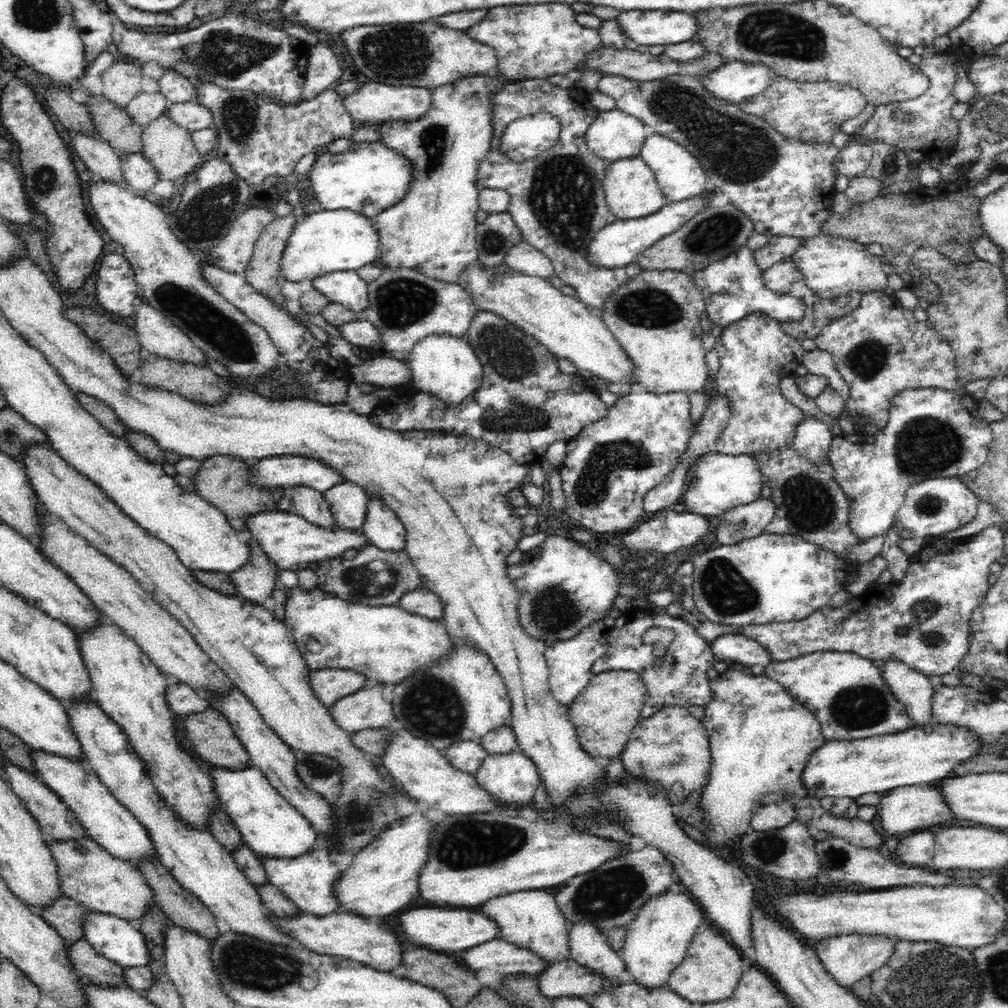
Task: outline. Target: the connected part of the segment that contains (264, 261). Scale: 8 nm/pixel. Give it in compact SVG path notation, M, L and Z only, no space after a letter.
M296 216L274 217L258 237L252 260L245 277L252 287L264 295L269 295L279 278L279 260L295 226Z

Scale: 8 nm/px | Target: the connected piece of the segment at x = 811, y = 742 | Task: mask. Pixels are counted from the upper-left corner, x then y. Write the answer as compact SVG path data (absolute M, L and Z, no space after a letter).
M727 669L709 679L709 683L712 698L704 705L701 721L709 736L712 764L701 799L702 812L707 814L707 826L701 830L710 843L725 848L728 842L750 829L754 808L758 801L768 797L768 793L770 796L774 793L792 793L802 798L808 797L808 789L802 781L802 772L808 756L818 750L826 739L814 714L790 695L784 685L765 674L756 676Z

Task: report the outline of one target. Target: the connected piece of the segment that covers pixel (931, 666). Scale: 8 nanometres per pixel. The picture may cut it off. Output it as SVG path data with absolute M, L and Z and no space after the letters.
M992 523L969 537L936 537L910 557L908 569L901 581L893 579L886 584L876 582L862 595L855 595L840 608L830 608L827 605L804 620L742 627L741 634L762 643L772 653L772 660L776 661L795 659L813 652L838 651L853 652L877 663L890 660L903 662L926 676L955 672L958 662L969 647L970 617L990 592L990 564L1005 554L1005 548L1005 528L998 523Z

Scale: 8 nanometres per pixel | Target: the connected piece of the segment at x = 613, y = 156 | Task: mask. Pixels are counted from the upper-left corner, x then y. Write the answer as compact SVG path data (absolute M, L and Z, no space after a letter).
M616 108L602 111L594 120L586 142L590 152L612 163L639 156L649 133L640 119Z

